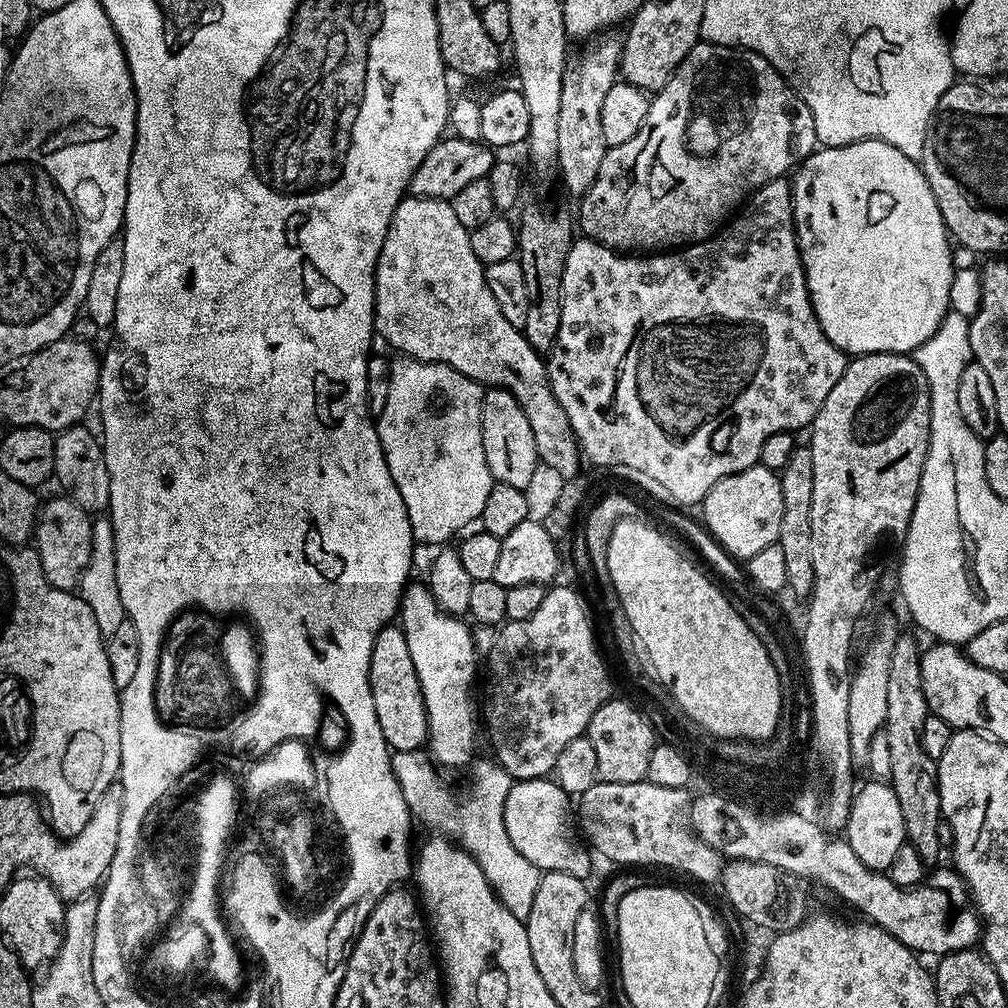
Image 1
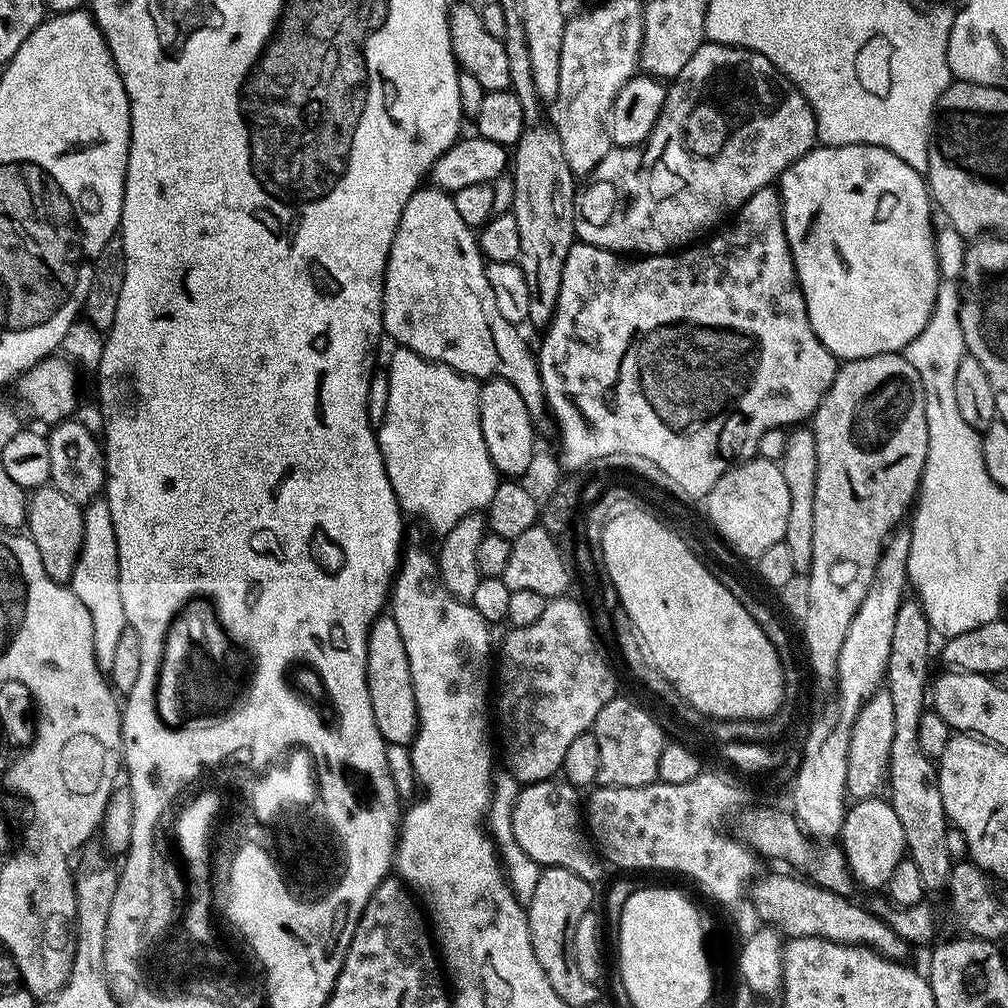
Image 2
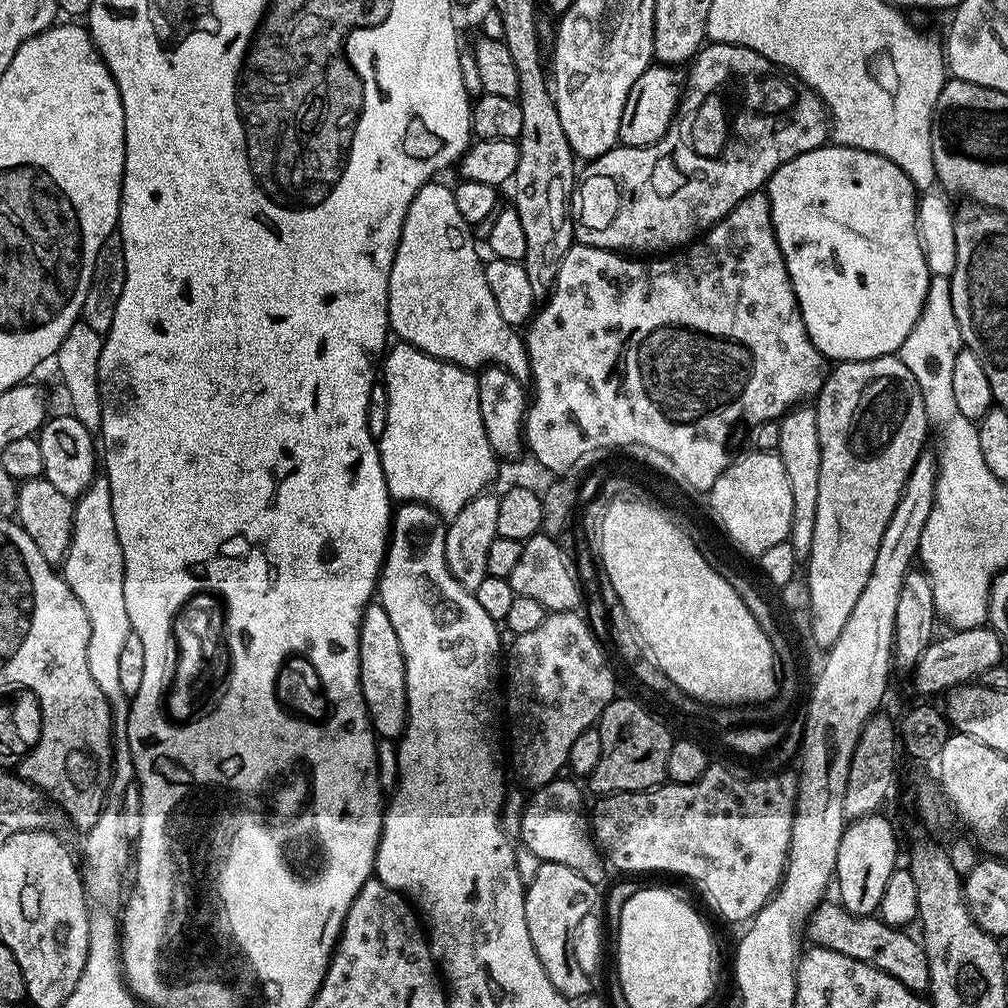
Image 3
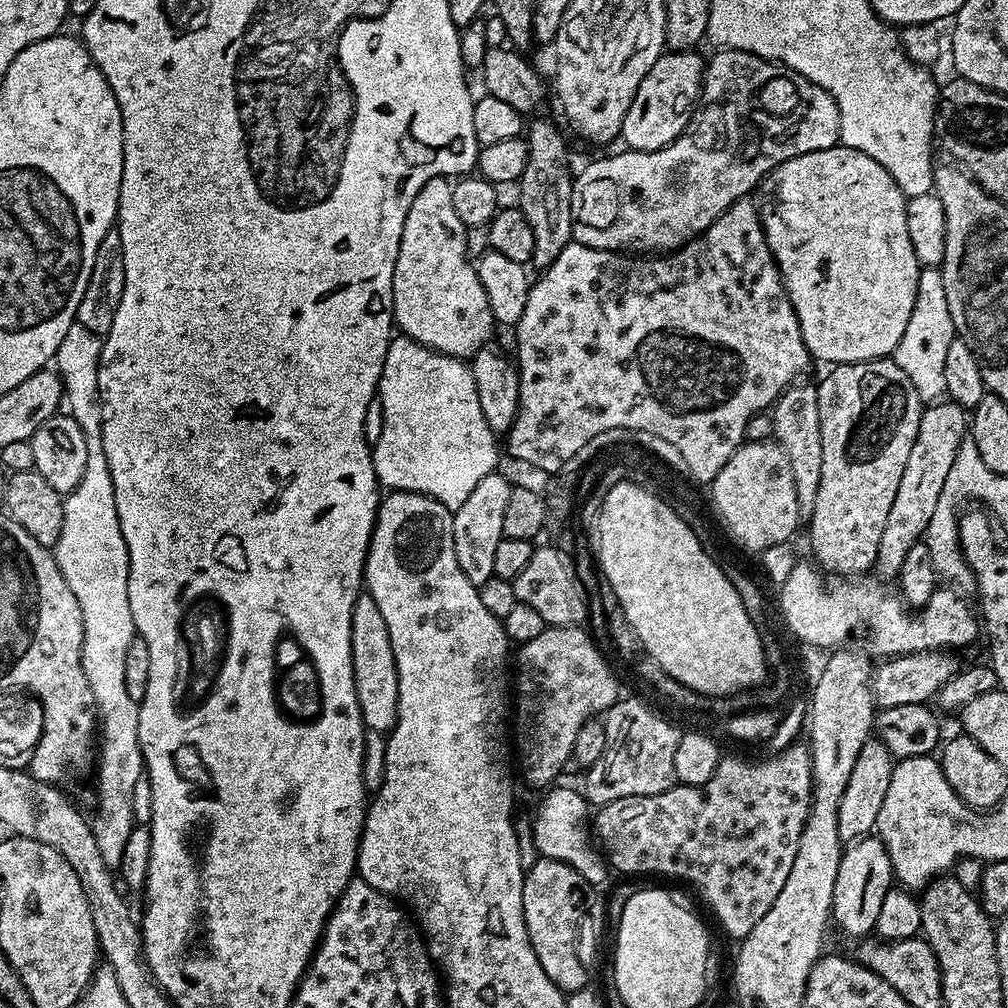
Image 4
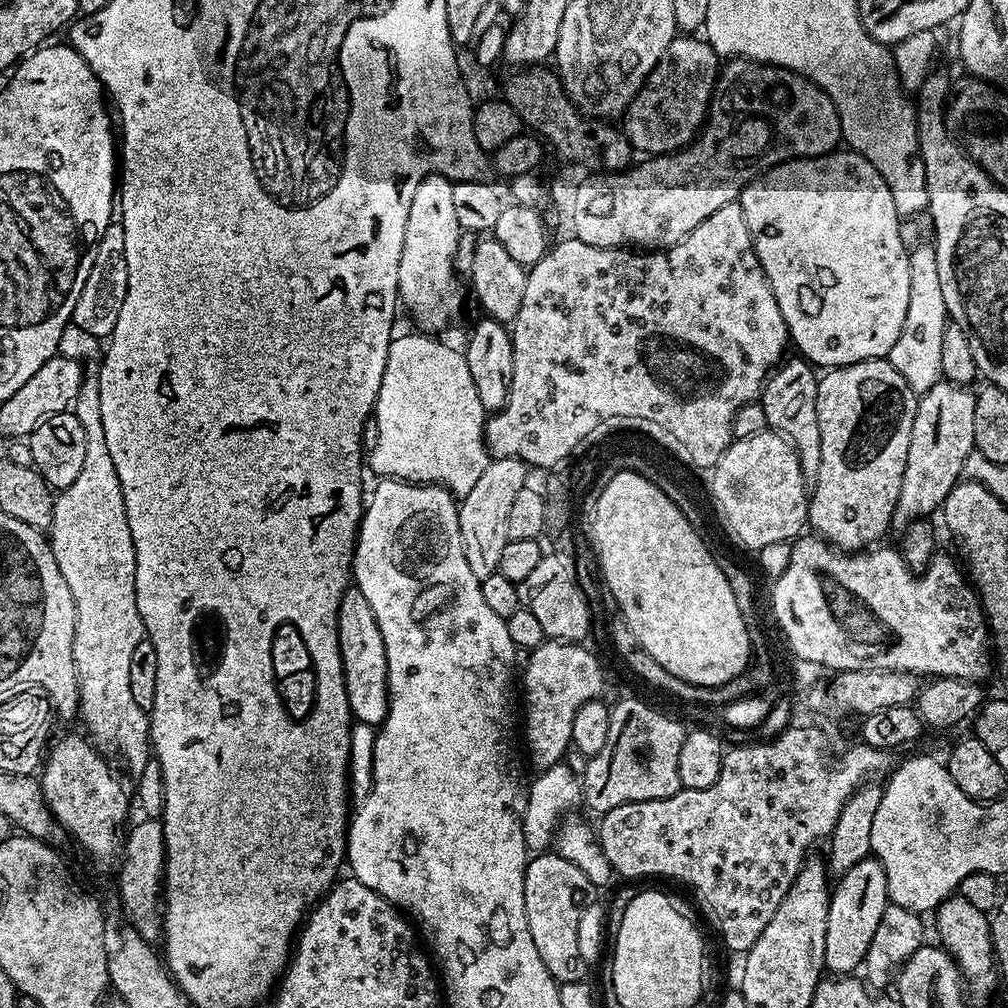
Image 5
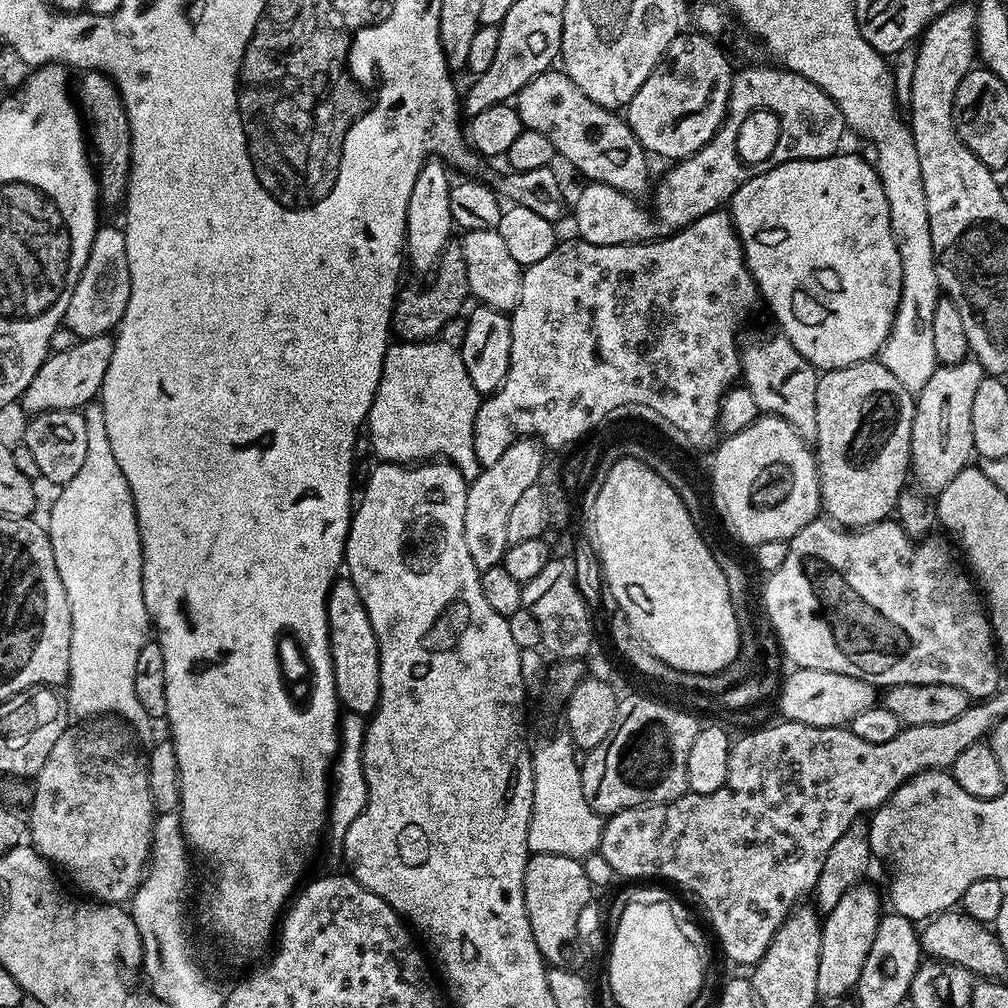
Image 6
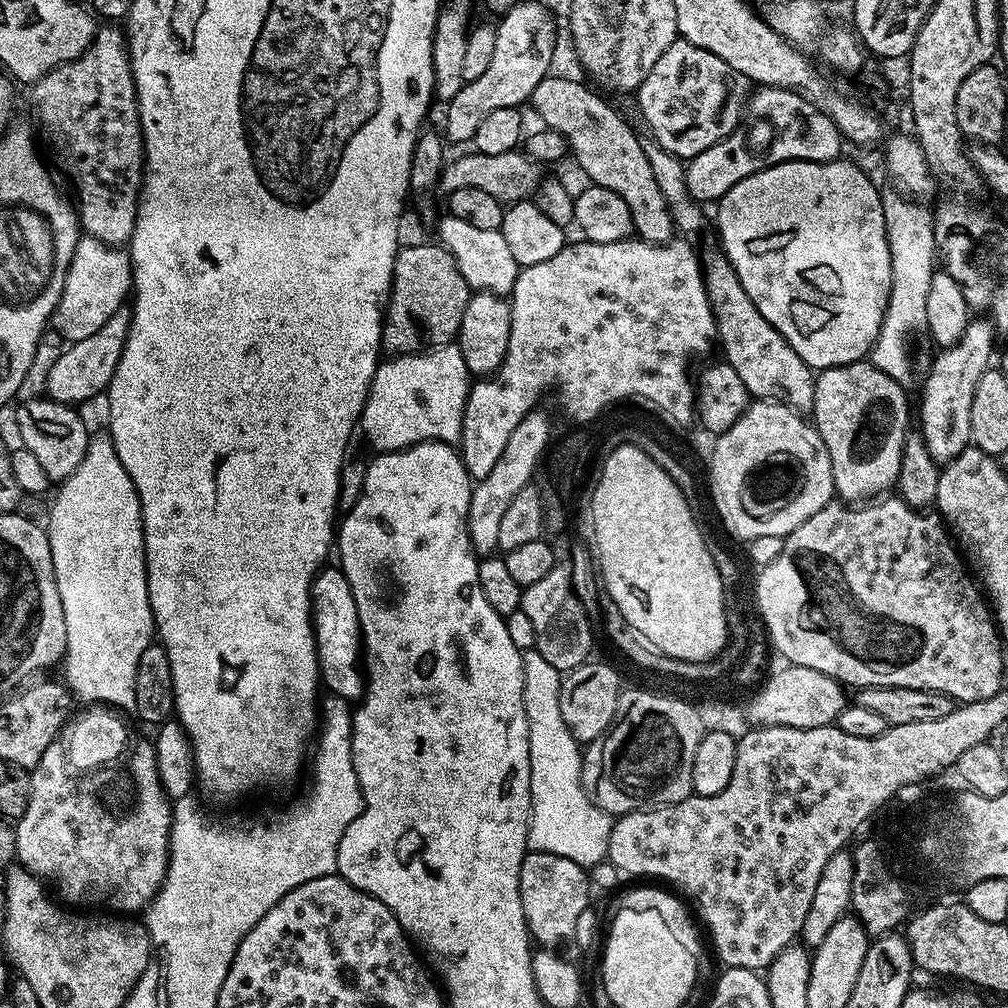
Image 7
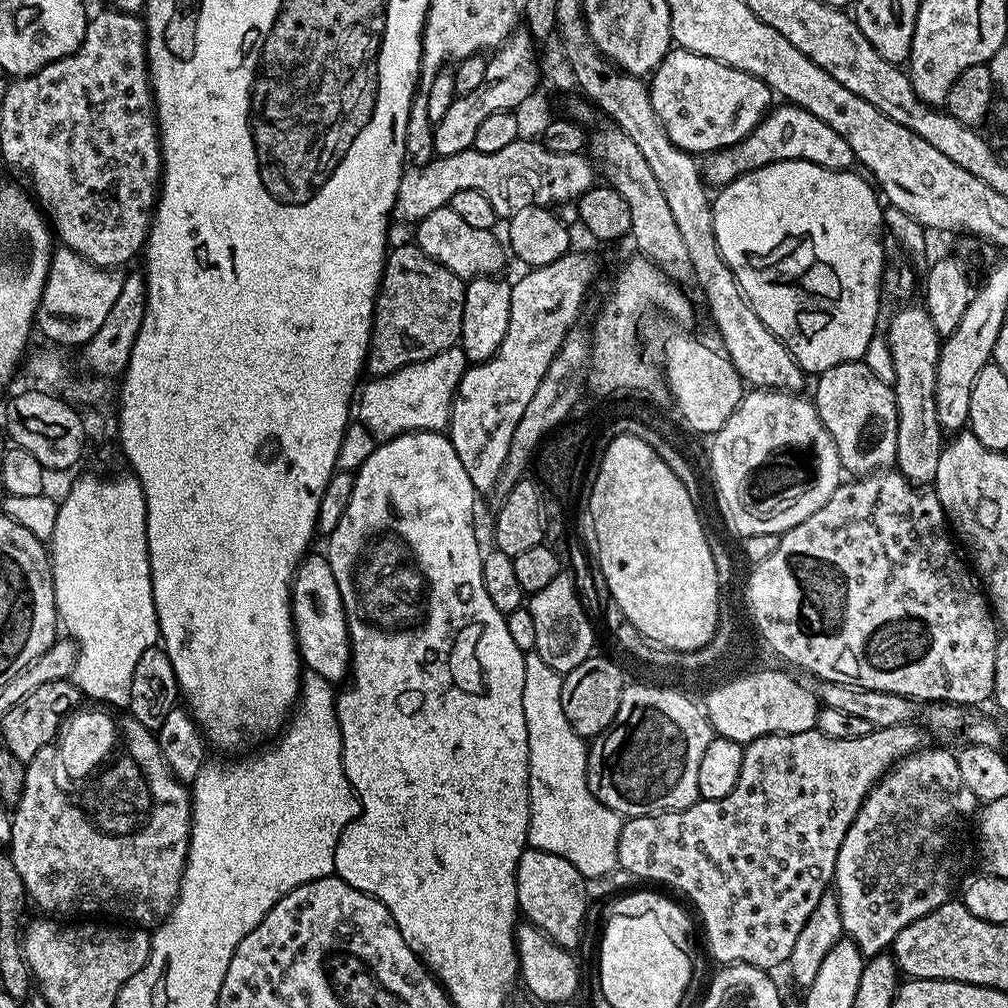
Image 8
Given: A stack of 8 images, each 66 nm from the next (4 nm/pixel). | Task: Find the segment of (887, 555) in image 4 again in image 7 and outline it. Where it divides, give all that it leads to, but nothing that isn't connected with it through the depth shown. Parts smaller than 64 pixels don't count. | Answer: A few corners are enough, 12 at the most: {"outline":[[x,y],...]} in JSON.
{"outline":[[969,319],[939,349],[920,396],[924,445],[937,465],[972,444],[974,386],[998,333]]}

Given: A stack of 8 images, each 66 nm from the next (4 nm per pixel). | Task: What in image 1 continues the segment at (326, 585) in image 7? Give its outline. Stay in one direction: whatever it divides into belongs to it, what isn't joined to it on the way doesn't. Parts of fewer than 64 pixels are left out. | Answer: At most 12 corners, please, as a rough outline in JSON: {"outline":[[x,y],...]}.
{"outline":[[399,623],[374,638],[368,681],[392,752],[429,743]]}

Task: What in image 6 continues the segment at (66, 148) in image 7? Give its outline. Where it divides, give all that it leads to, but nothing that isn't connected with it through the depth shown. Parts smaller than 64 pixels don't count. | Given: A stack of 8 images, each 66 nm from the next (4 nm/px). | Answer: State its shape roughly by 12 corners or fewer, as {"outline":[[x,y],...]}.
{"outline":[[85,71],[86,113],[100,198],[128,191],[132,135],[116,83]]}

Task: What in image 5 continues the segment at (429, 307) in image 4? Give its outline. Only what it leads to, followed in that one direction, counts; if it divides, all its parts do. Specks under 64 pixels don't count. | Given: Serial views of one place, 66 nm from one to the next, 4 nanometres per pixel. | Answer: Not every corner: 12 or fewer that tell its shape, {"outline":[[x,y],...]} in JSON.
{"outline":[[453,181],[414,190],[398,300],[425,334],[464,308]]}

